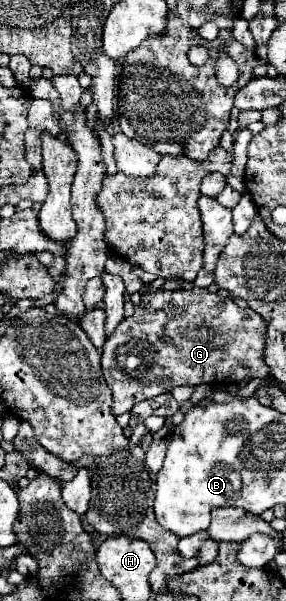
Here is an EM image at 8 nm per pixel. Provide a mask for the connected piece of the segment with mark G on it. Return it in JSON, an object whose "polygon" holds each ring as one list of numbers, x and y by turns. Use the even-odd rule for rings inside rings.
{"polygon":[[206,288,190,290,156,290,144,292,142,302,136,306,130,318,118,324,118,330,110,334,102,348,102,372,112,390,112,414,132,410,140,400,154,398,158,394,170,392,174,386,198,386,198,384,230,384,242,378,266,378,270,376,268,366,264,366,264,342,266,324,252,308,238,306,232,298,222,294,212,294]]}

